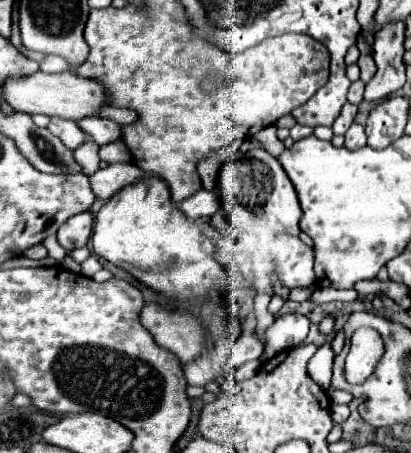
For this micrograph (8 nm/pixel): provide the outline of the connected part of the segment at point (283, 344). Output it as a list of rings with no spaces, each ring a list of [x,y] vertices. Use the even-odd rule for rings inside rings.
[[[286,314],[274,320],[274,324],[266,330],[268,332],[268,350],[266,358],[282,352],[284,348],[292,348],[302,344],[308,336],[310,320],[304,314]]]

